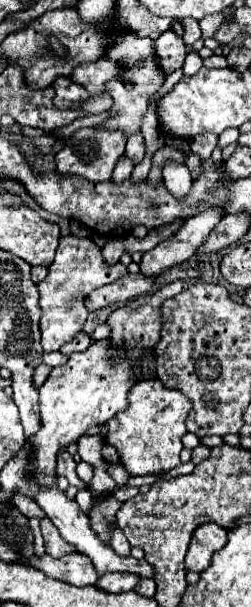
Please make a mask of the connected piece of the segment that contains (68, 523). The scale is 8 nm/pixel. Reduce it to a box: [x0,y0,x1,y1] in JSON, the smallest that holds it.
[33,482,155,578]

